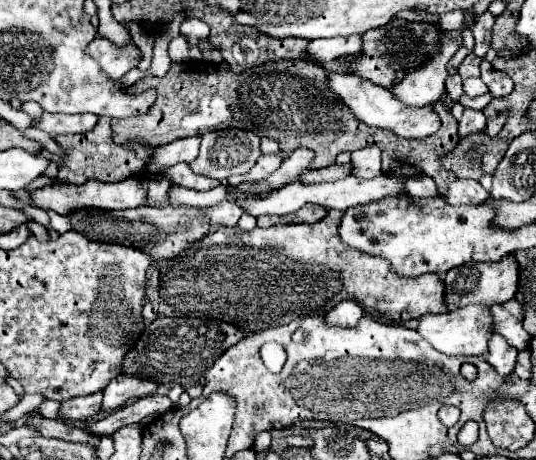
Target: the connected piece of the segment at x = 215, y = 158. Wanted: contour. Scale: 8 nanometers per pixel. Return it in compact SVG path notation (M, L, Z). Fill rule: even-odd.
M220 129L220 131L208 131L202 135L202 143L200 143L200 155L190 163L190 169L194 173L212 177L212 179L226 179L232 175L244 175L248 173L254 163L258 161L258 157L262 155L260 149L260 137L256 133L244 131L244 129Z

